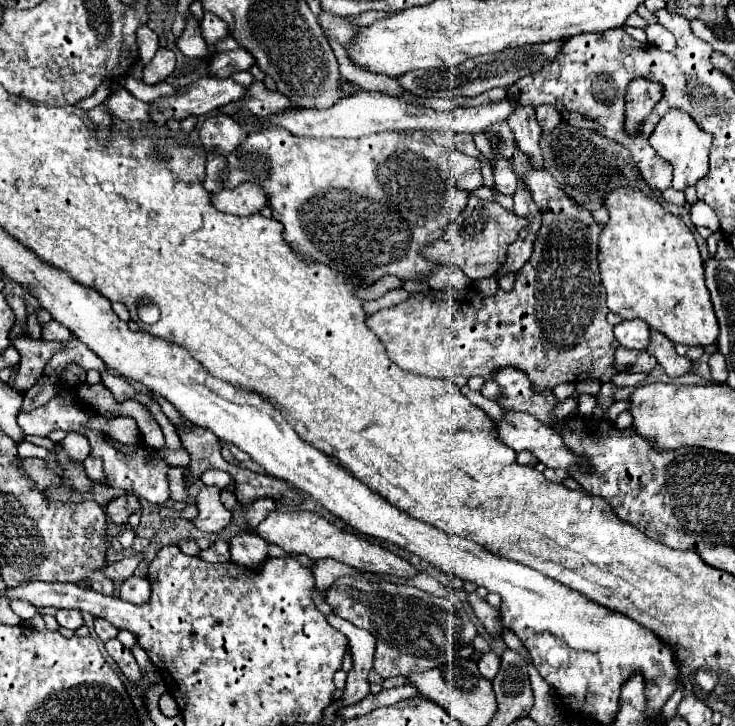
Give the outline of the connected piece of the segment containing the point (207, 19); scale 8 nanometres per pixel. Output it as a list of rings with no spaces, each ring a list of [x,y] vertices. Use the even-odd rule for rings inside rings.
[[[204,12],[202,36],[204,36],[204,40],[208,42],[210,52],[214,52],[212,44],[218,42],[218,40],[222,40],[222,38],[226,38],[226,36],[228,36],[228,28],[226,28],[226,24],[224,24],[218,16],[214,16],[214,14],[210,14],[210,12]]]

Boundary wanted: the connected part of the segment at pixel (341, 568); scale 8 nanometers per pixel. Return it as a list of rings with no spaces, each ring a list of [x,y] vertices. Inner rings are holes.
[[[316,560],[312,566],[310,566],[314,578],[316,578],[316,584],[320,586],[320,592],[324,594],[328,586],[332,586],[332,582],[340,576],[362,576],[364,572],[358,572],[354,568],[348,568],[346,564],[338,564],[336,560]]]

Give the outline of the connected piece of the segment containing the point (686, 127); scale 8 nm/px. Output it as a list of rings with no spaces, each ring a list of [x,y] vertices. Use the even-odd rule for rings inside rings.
[[[670,110],[664,116],[664,120],[660,120],[658,126],[654,128],[650,136],[650,144],[662,160],[672,164],[672,170],[674,170],[672,188],[674,190],[684,190],[688,186],[694,186],[700,178],[708,174],[708,150],[712,146],[712,136],[702,132],[686,112]]]

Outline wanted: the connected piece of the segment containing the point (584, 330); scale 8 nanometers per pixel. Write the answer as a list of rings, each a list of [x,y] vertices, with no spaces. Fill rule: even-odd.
[[[508,122],[494,124],[492,128],[486,128],[488,140],[498,140],[498,154],[506,156],[508,162],[514,168],[514,174],[522,184],[530,190],[532,200],[536,202],[540,214],[542,214],[542,228],[538,232],[534,252],[528,258],[528,262],[516,272],[516,282],[510,292],[504,292],[498,288],[494,296],[484,296],[476,290],[474,284],[460,290],[428,290],[410,294],[408,300],[392,306],[382,308],[368,316],[366,324],[368,328],[382,340],[386,346],[386,352],[390,360],[394,360],[400,368],[432,376],[432,378],[444,378],[452,380],[454,376],[482,376],[482,396],[490,400],[500,398],[500,386],[496,380],[492,380],[492,372],[512,366],[528,376],[528,380],[534,384],[536,392],[552,390],[558,384],[564,382],[580,382],[586,378],[598,380],[600,384],[610,382],[610,378],[616,374],[612,368],[616,338],[612,332],[612,326],[606,320],[608,306],[606,306],[606,292],[600,280],[598,270],[598,236],[602,232],[602,226],[594,222],[592,214],[584,208],[580,208],[574,200],[570,200],[560,184],[552,178],[552,174],[542,168],[532,168],[530,156],[520,152],[516,148],[516,140],[512,136],[512,130],[508,128]]]

